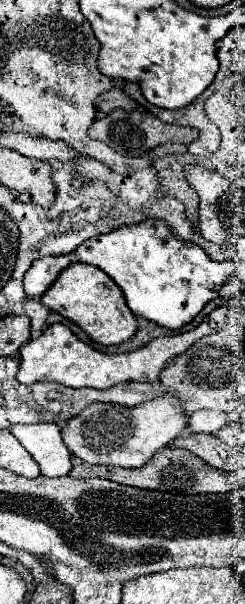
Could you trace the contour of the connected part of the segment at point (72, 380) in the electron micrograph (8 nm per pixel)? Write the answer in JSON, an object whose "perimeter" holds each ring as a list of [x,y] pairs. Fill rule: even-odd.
{"perimeter":[[[227,306],[215,308],[195,330],[175,334],[175,336],[163,336],[151,340],[147,346],[127,352],[127,354],[103,354],[93,350],[89,344],[81,342],[67,326],[63,324],[53,324],[43,330],[43,334],[35,340],[29,340],[21,350],[21,364],[17,372],[17,380],[21,384],[33,384],[33,382],[59,382],[63,386],[73,386],[73,388],[97,388],[97,390],[107,390],[115,384],[121,382],[155,382],[165,368],[167,360],[183,354],[193,342],[197,342],[203,336],[215,334],[225,326],[225,314]]]}

